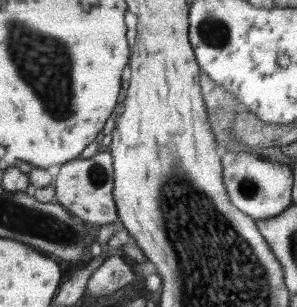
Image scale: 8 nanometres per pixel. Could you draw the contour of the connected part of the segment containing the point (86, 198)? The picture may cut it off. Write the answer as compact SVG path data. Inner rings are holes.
M97 152L90 158L77 157L61 166L55 181L56 203L83 222L103 226L118 220L113 198L114 167L111 152Z

